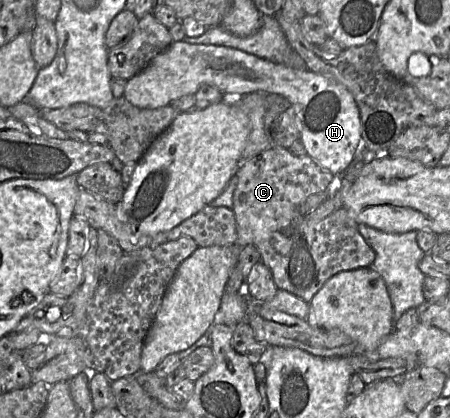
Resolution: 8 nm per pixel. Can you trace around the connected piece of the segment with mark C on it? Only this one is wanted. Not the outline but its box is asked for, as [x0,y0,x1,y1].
[233,148,375,302]

